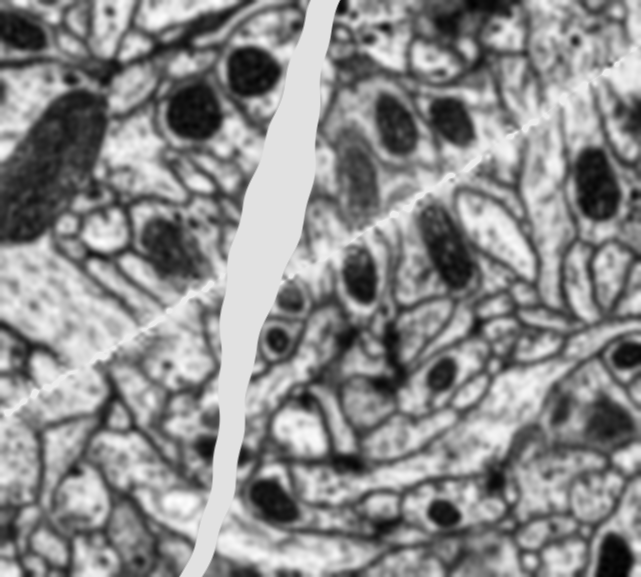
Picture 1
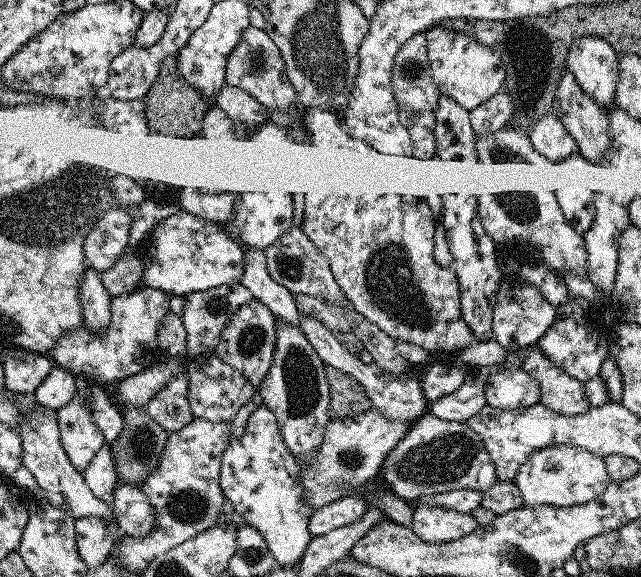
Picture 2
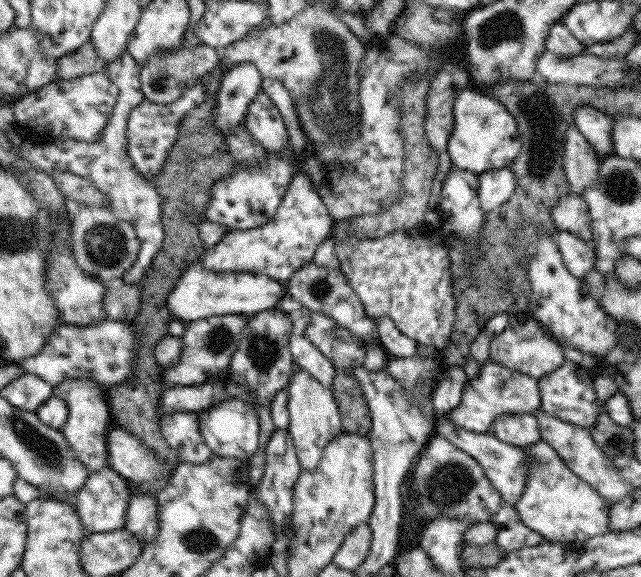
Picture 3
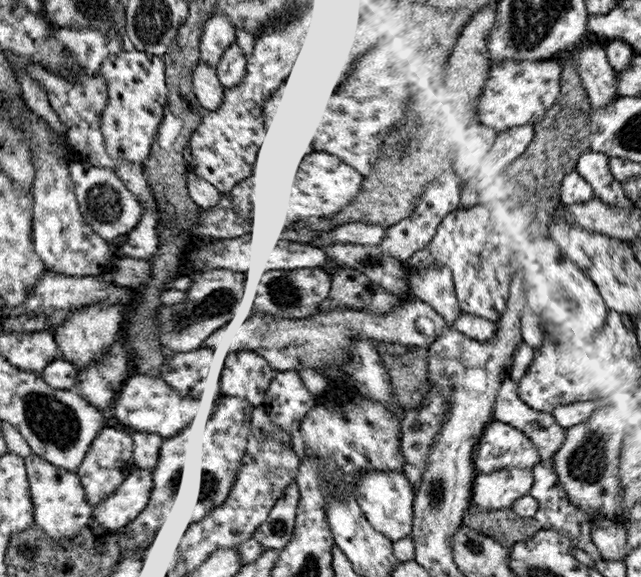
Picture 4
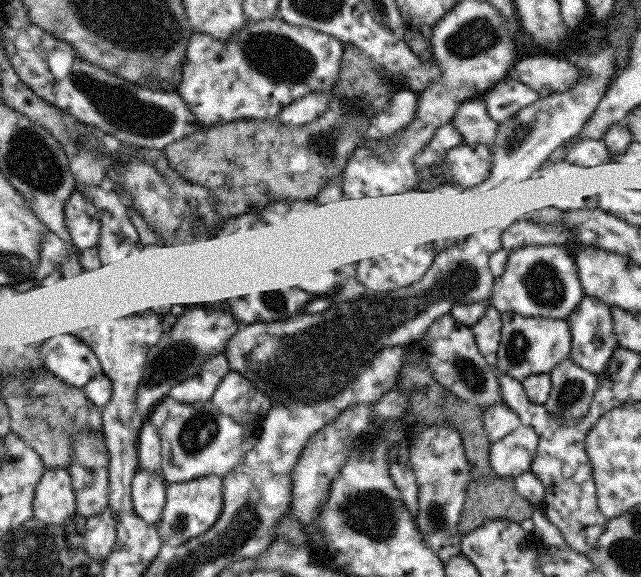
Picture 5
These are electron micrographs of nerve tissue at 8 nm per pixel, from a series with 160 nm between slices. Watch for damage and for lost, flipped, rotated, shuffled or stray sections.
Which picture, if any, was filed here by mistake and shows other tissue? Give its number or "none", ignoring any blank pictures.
none

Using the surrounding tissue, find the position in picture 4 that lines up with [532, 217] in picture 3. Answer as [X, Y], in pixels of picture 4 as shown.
[544, 160]

